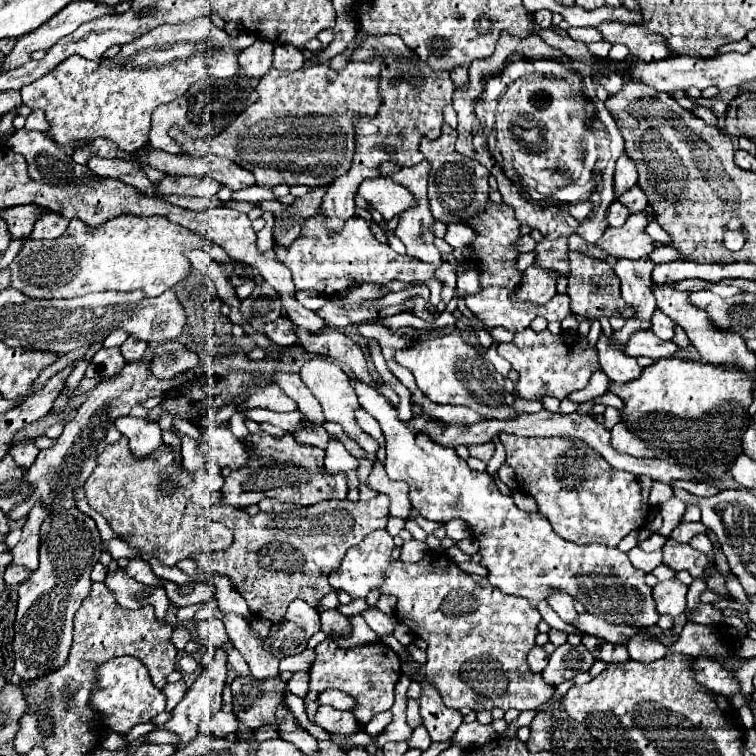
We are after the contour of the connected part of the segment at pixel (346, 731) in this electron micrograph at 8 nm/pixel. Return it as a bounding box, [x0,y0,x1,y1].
[312,706,360,736]

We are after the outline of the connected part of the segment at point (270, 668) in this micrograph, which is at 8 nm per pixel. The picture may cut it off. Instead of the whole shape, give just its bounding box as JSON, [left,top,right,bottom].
[222,612,278,678]

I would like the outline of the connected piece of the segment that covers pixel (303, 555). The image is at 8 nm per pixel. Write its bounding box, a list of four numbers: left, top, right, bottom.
[190,494,390,624]

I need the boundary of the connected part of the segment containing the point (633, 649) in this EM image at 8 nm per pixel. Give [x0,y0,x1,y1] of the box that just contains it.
[626,632,668,664]

